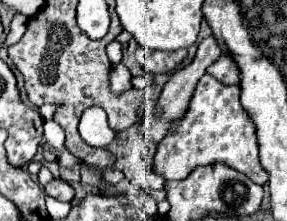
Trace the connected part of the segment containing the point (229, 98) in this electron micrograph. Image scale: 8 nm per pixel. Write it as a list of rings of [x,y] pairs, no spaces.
[[[205,74],[191,96],[189,108],[183,114],[183,118],[175,120],[171,132],[165,134],[165,138],[157,144],[155,160],[153,160],[153,172],[163,176],[165,180],[183,180],[187,178],[197,166],[209,166],[223,162],[231,166],[233,170],[245,174],[255,184],[265,186],[269,180],[269,174],[259,162],[259,144],[255,134],[255,124],[251,116],[245,112],[245,108],[239,102],[241,88],[239,86],[227,86],[215,76]]]

